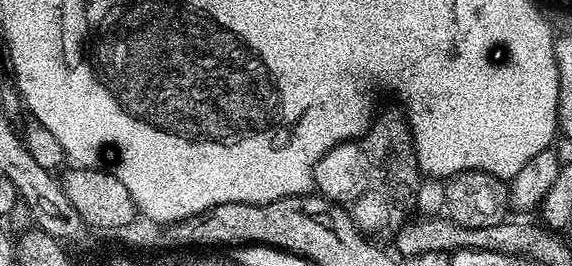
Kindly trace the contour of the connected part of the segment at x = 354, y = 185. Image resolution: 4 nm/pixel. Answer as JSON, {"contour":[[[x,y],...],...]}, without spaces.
{"contour":[[[399,121],[376,122],[361,138],[329,150],[313,170],[316,190],[328,201],[348,209],[356,227],[369,237],[392,236],[401,230],[407,221],[405,212],[414,210],[421,184],[412,135]]]}

